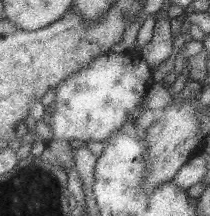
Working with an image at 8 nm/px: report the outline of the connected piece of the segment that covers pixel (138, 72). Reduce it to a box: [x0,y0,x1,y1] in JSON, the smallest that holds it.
[46,51,154,145]

